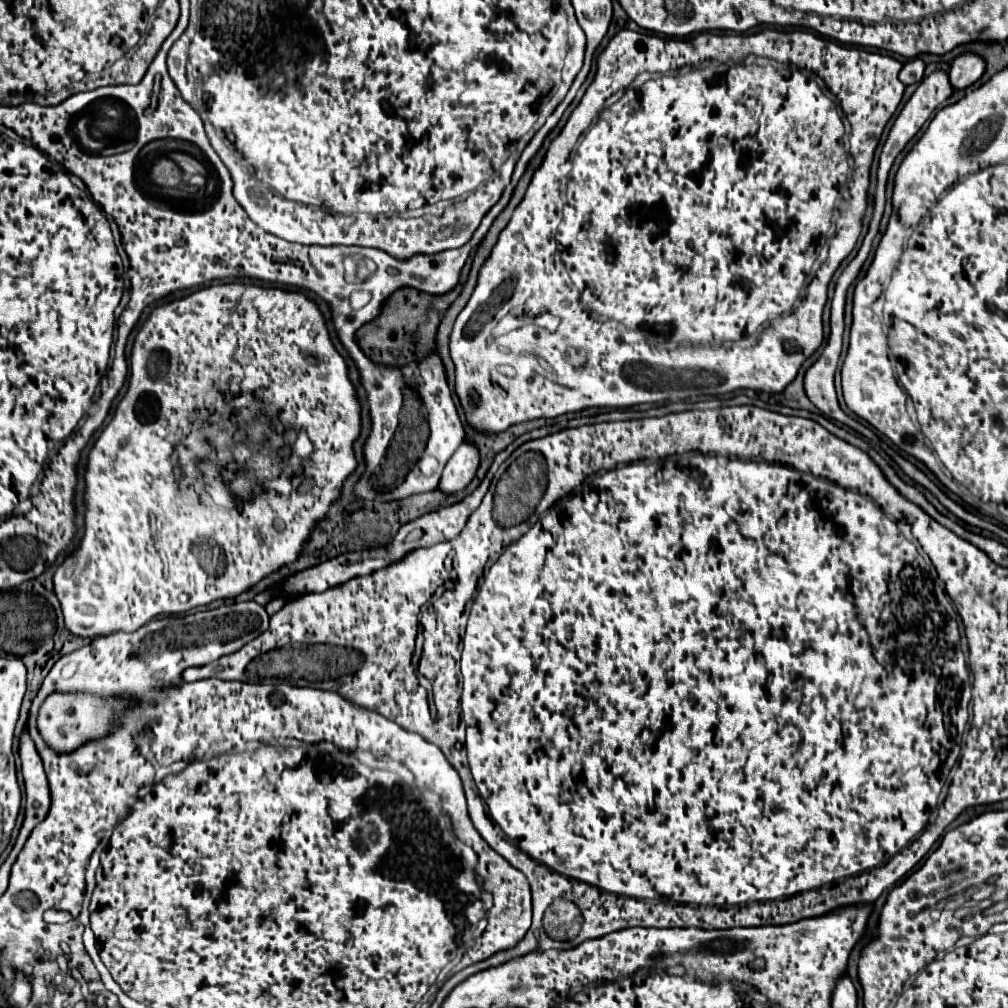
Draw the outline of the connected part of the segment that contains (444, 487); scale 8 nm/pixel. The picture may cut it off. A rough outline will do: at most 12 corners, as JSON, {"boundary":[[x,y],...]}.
{"boundary":[[463,442],[445,466],[439,490],[465,490],[479,466],[479,452]]}

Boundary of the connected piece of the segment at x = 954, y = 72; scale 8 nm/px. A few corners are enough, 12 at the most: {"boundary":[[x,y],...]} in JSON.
{"boundary":[[973,52],[957,56],[949,78],[955,90],[977,82],[985,58]]}

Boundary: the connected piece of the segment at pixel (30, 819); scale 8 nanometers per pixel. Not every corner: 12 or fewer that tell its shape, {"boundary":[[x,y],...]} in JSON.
{"boundary":[[27,728],[19,738],[25,778],[25,820],[15,844],[21,850],[51,804],[41,758]]}

